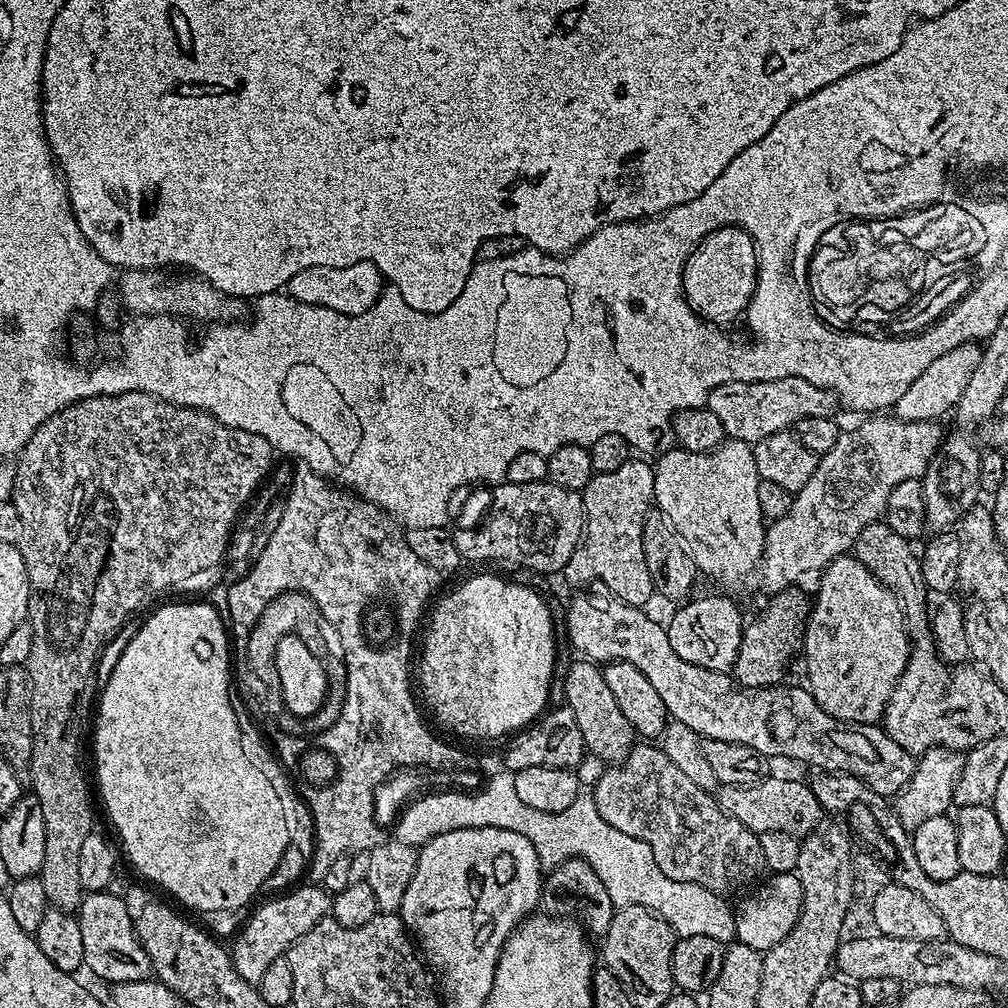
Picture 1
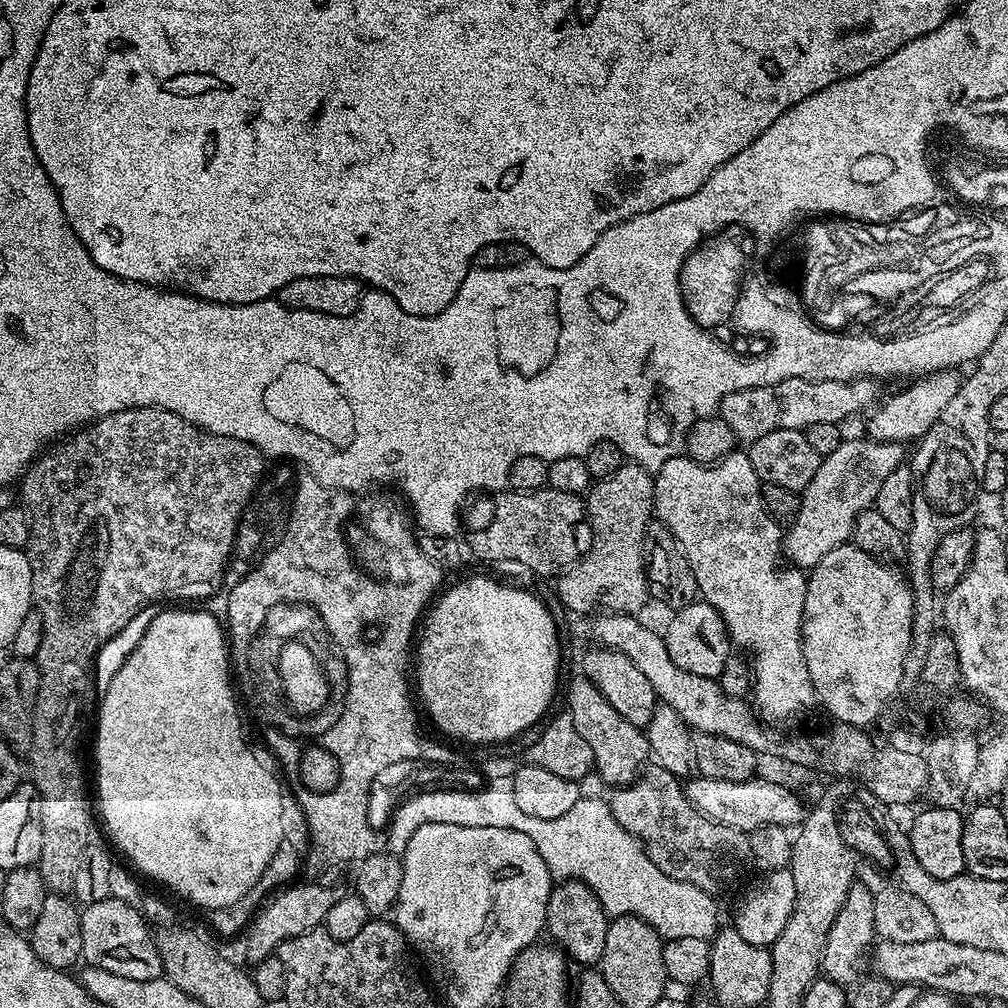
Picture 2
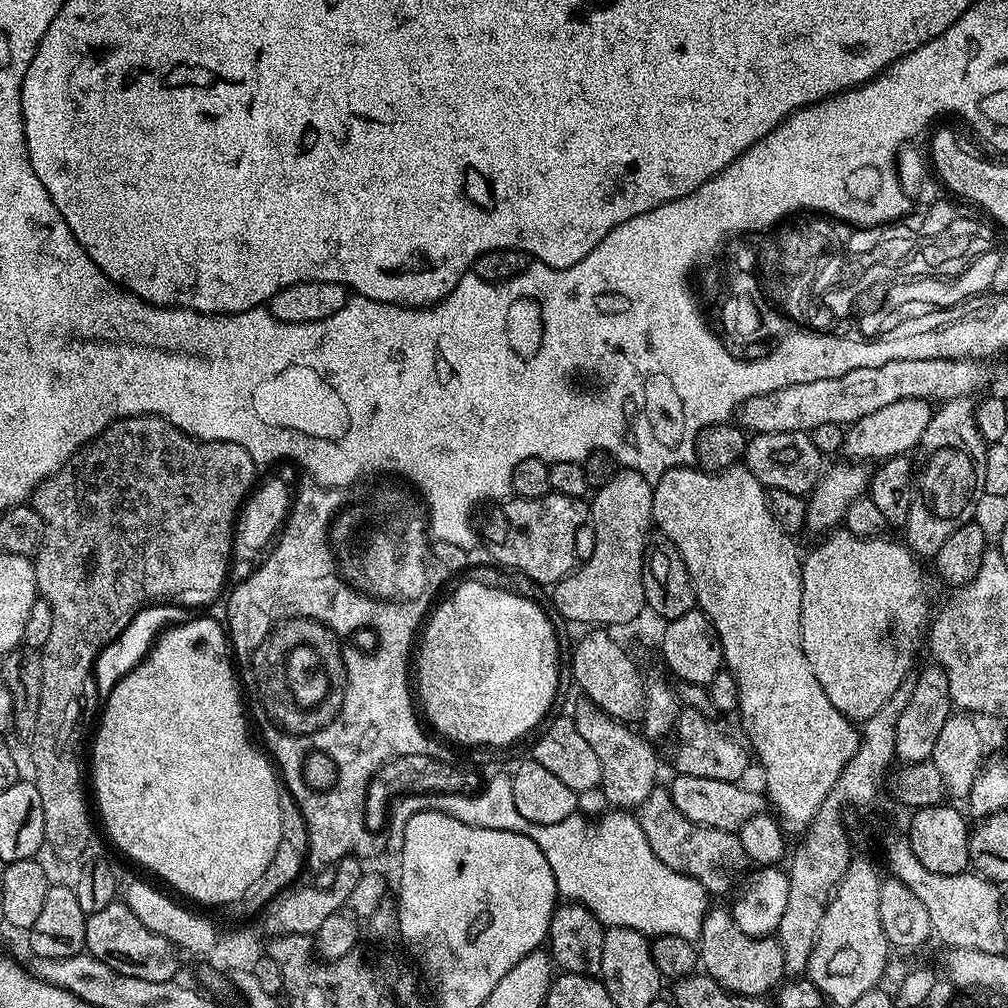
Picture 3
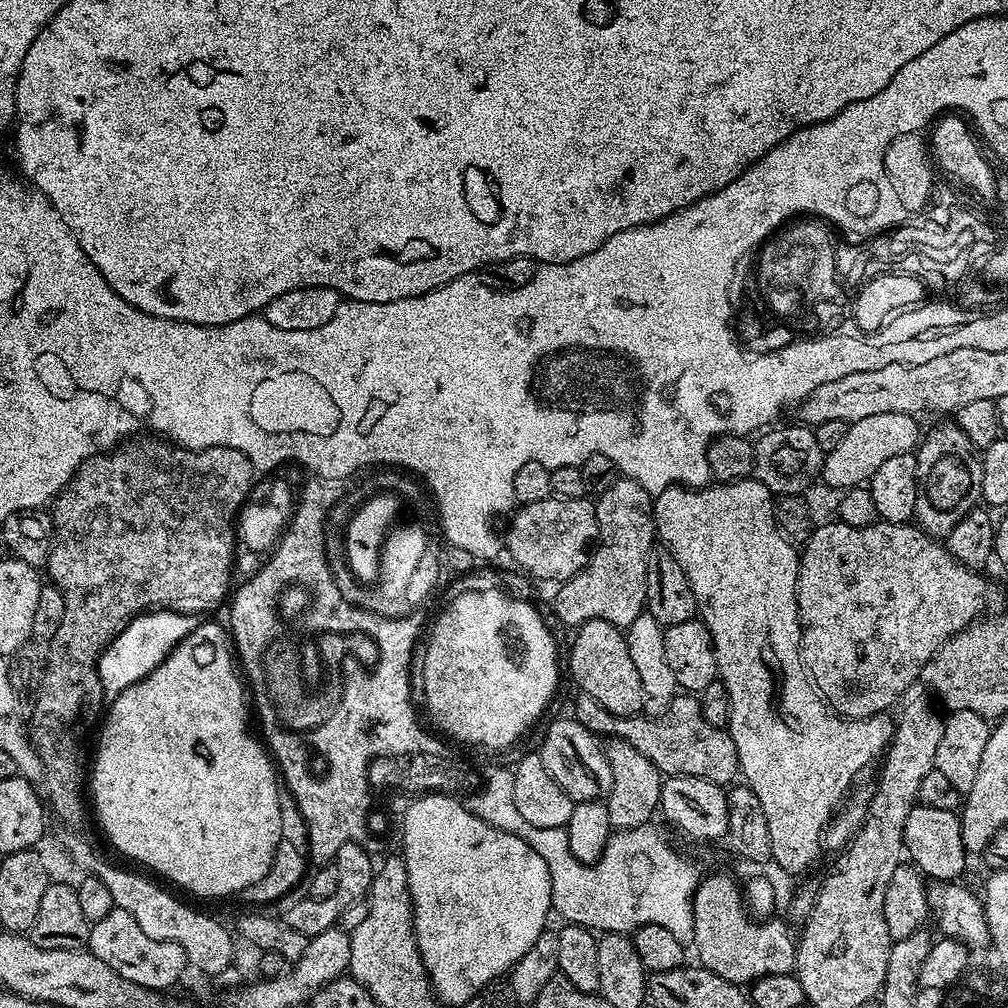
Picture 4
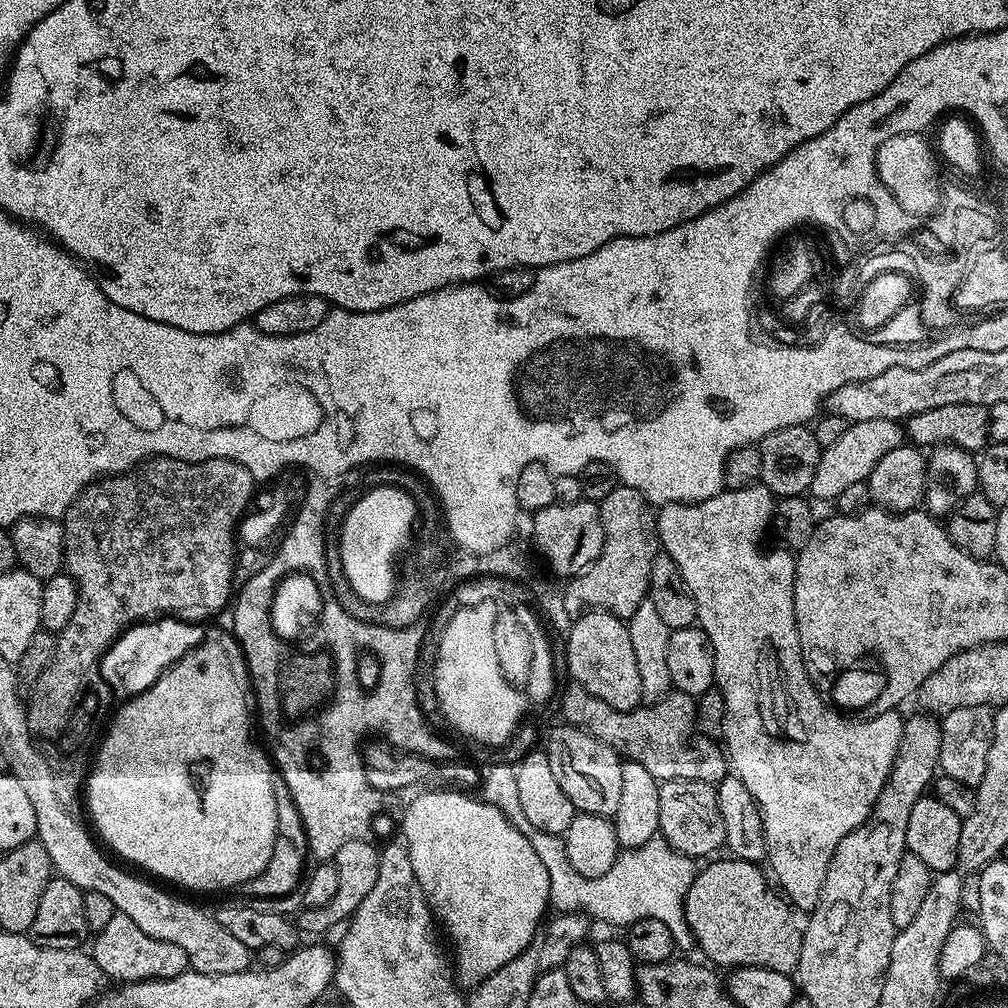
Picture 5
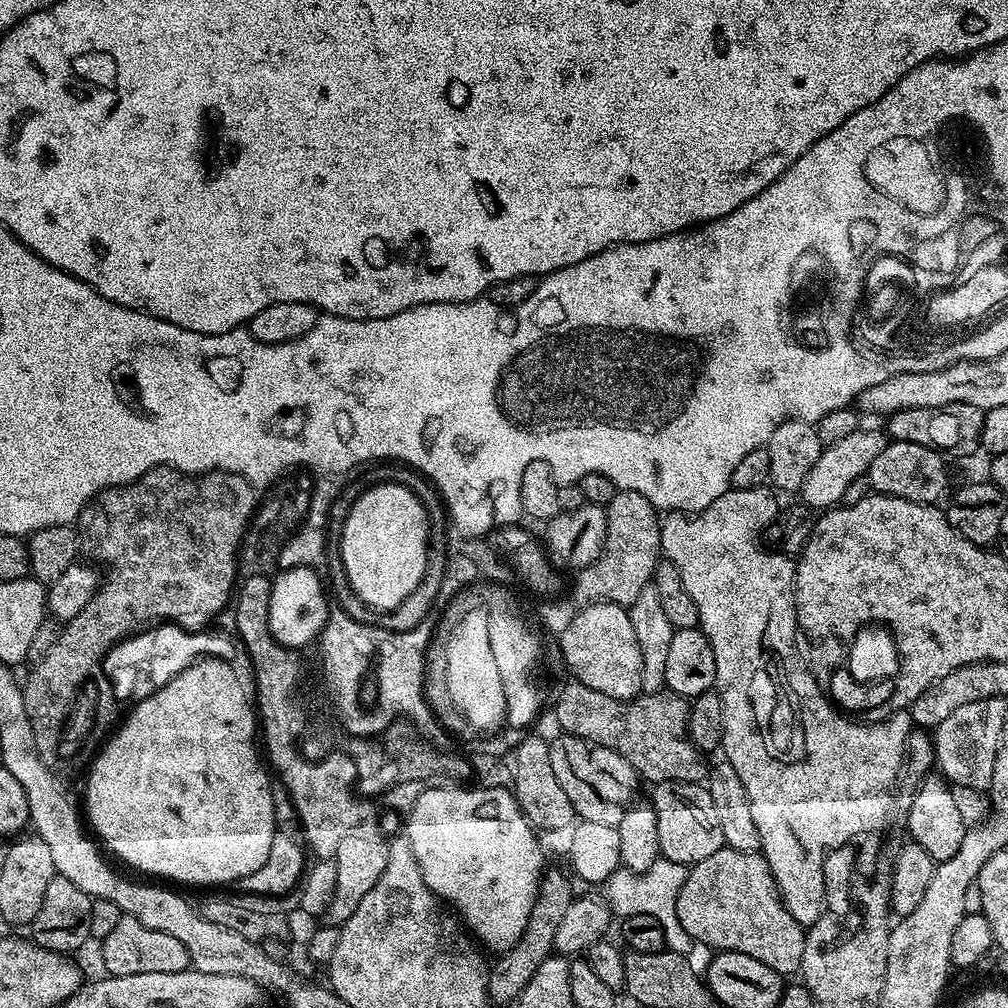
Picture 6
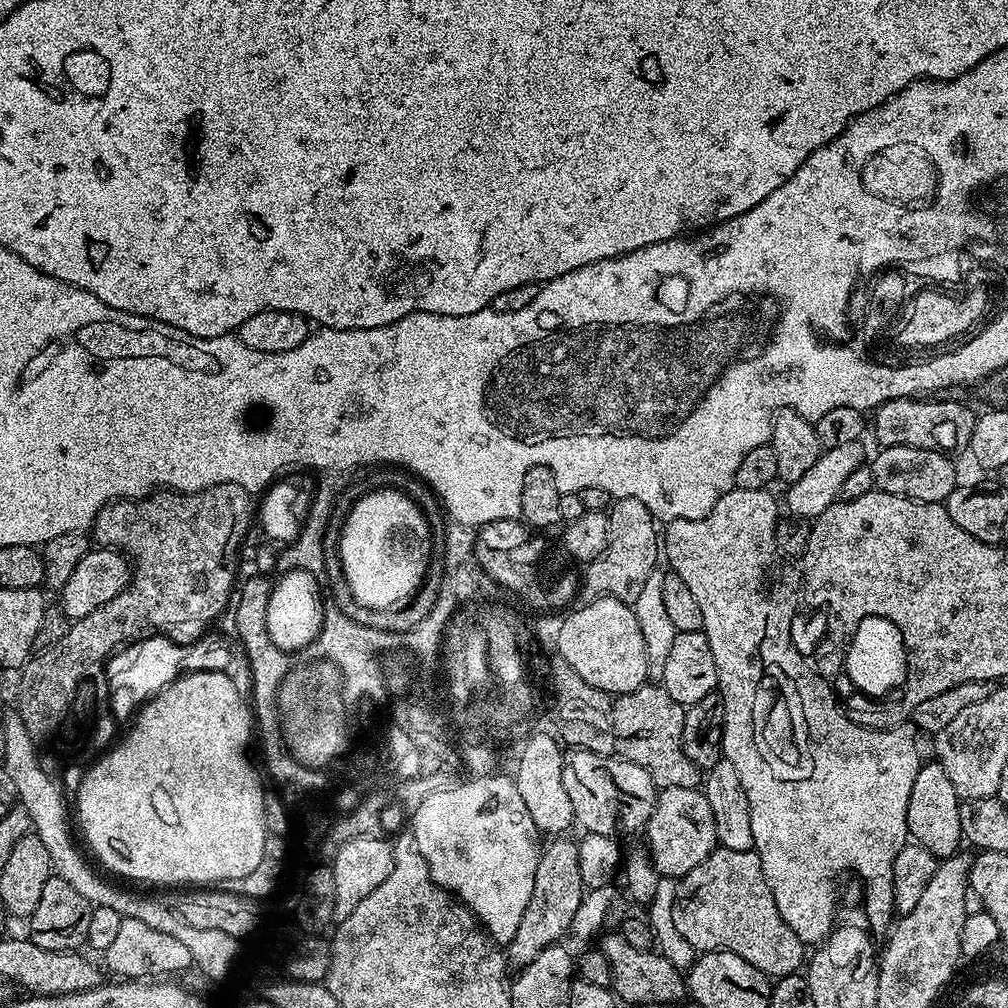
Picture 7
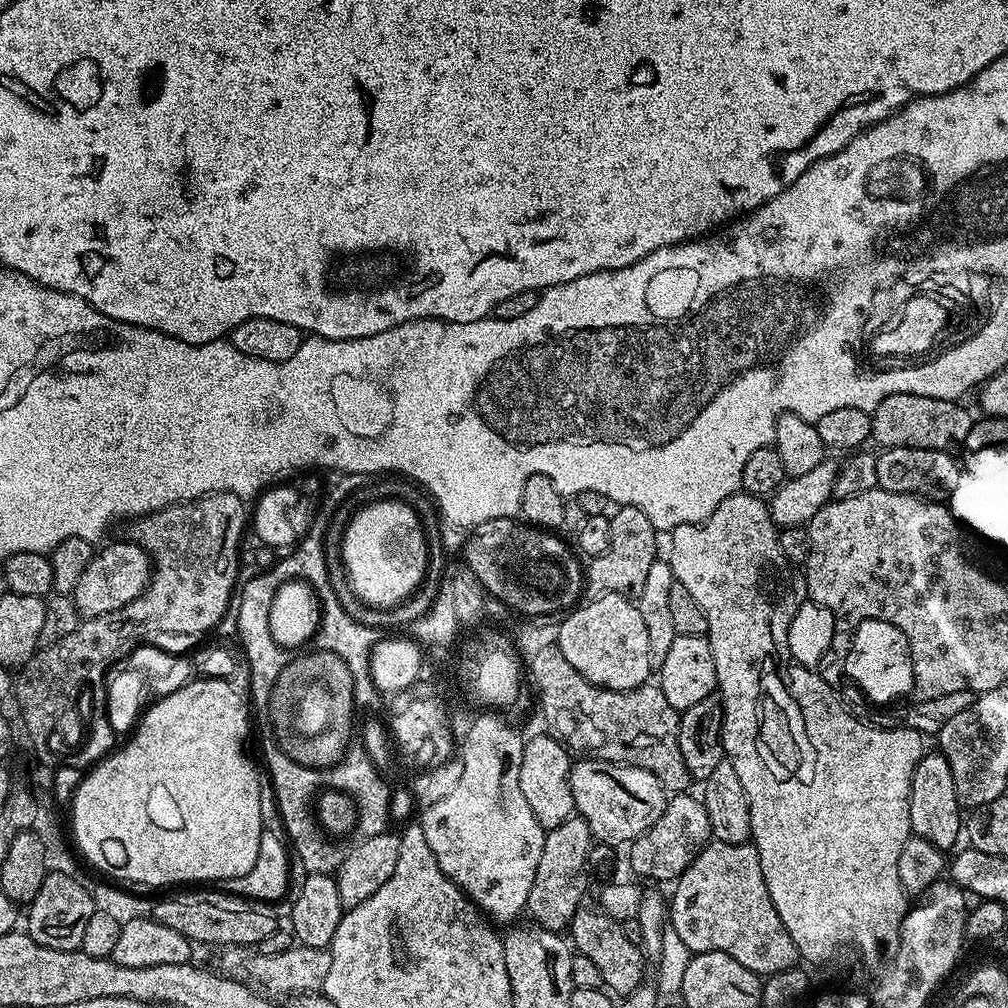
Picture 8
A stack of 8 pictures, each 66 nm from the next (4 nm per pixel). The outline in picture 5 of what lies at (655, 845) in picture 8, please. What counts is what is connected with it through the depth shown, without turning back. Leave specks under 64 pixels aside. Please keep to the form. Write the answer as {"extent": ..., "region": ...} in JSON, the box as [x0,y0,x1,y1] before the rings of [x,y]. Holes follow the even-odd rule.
{"extent":[658,780,724,857],"region":[[[665,780],[658,790],[659,835],[684,856],[711,857],[715,848],[724,848],[722,814],[716,805],[716,789],[701,780]]]}

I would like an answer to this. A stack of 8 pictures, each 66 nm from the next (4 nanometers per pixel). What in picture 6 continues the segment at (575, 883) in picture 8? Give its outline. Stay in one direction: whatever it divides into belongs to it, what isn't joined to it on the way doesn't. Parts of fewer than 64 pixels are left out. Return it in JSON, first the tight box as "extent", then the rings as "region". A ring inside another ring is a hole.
{"extent":[488,867,574,1005],"region":[[[549,867],[541,875],[540,889],[536,895],[534,906],[530,910],[530,922],[526,922],[526,930],[522,930],[522,938],[514,942],[510,950],[499,953],[495,957],[488,974],[488,997],[495,1005],[508,1004],[519,1001],[522,990],[526,990],[526,982],[534,978],[534,970],[546,962],[546,958],[554,952],[554,934],[558,934],[558,926],[566,915],[574,899],[572,884],[559,872]]]}

